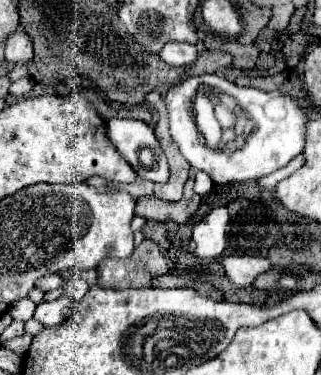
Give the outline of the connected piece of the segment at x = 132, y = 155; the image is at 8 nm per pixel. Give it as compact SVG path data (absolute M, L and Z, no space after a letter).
M110 119L108 135L116 149L126 157L132 169L148 181L166 183L170 177L166 155L146 121Z

